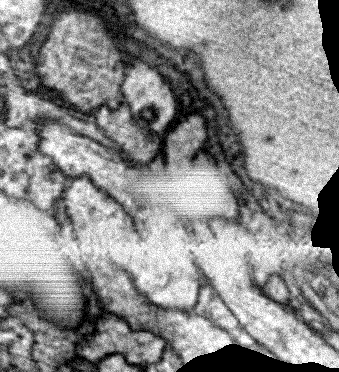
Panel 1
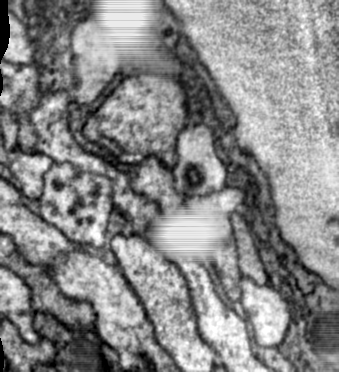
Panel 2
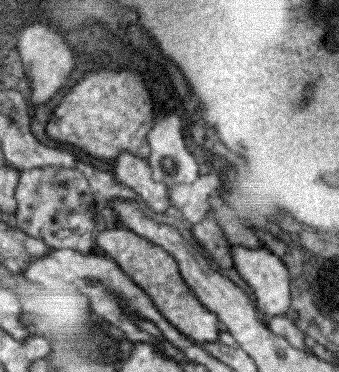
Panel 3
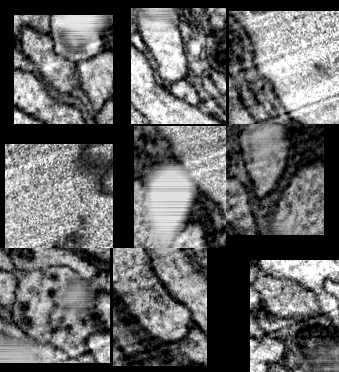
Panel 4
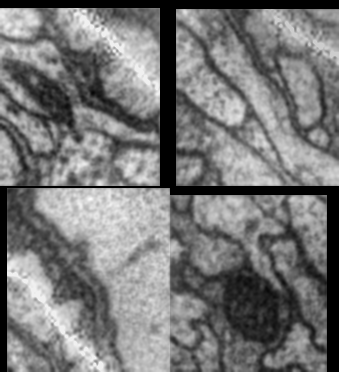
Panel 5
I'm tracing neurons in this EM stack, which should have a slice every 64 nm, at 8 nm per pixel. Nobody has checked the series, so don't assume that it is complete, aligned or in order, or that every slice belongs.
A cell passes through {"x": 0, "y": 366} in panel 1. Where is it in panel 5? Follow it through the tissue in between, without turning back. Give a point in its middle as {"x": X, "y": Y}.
{"x": 171, "y": 357}

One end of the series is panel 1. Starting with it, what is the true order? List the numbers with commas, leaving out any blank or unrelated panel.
1, 5, 4, 3, 2

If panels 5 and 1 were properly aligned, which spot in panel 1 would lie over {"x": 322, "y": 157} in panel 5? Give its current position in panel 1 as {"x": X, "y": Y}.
{"x": 283, "y": 312}

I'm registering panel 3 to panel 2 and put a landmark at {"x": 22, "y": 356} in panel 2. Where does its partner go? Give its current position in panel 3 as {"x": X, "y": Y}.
{"x": 25, "y": 364}

